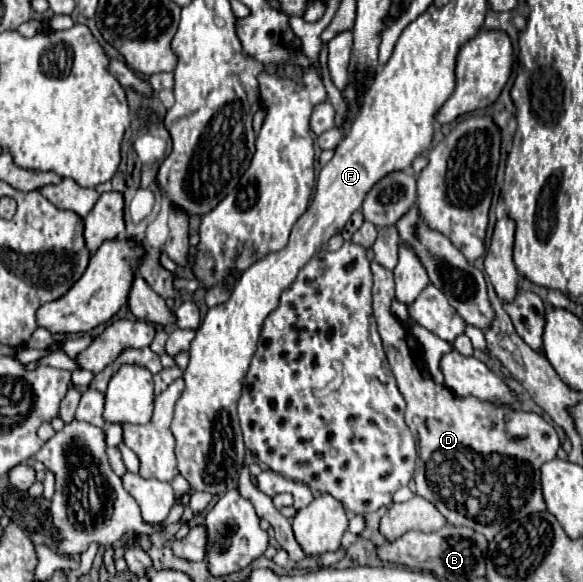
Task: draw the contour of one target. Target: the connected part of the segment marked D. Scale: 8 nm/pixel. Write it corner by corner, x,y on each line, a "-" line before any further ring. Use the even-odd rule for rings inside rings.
374,260
370,268
373,317
399,392
407,402
405,422
417,438
421,462
417,462
415,476
409,484
413,494
435,504
453,526
473,528
487,540
493,540
505,524
533,512
543,512
545,500
541,496
539,468
557,456
561,444
555,428
539,414
497,406
473,396
461,398
443,384
433,382
423,364
423,350
419,350
417,338
391,312
393,272
-
515,436
525,436
525,440
513,442

